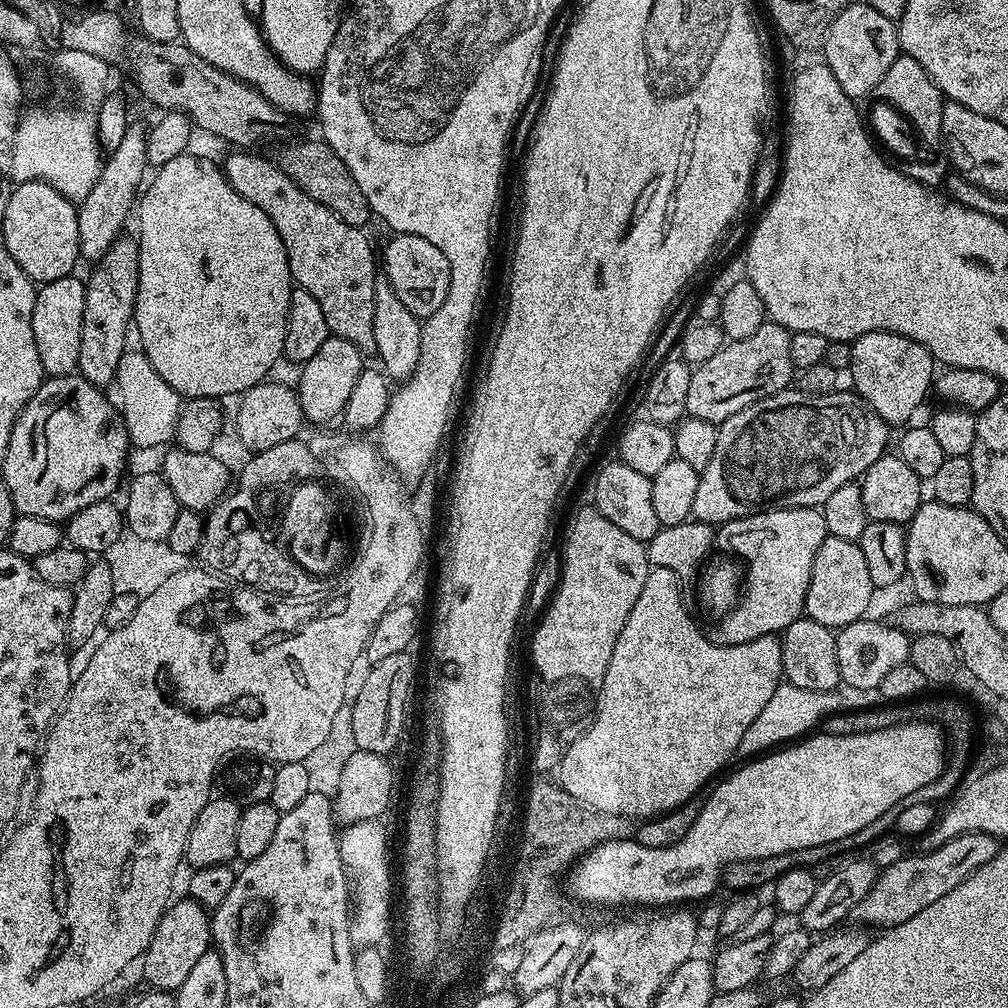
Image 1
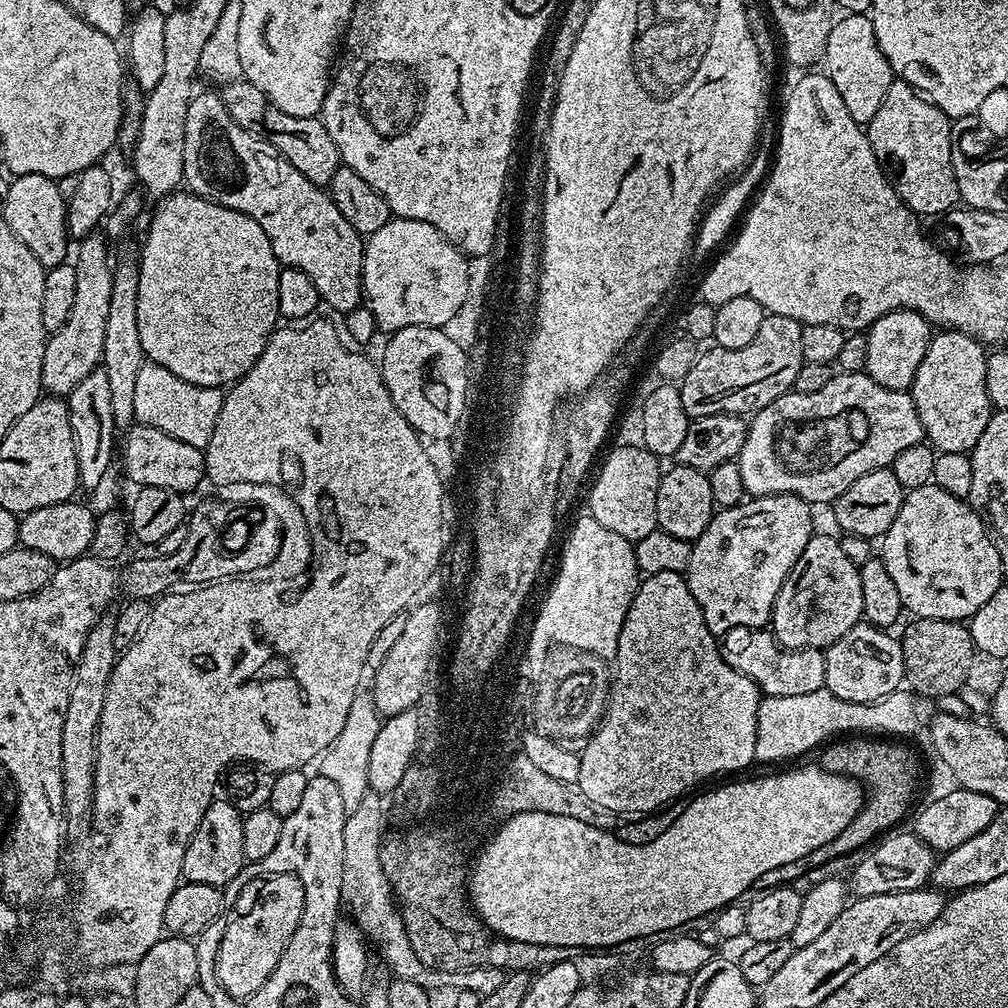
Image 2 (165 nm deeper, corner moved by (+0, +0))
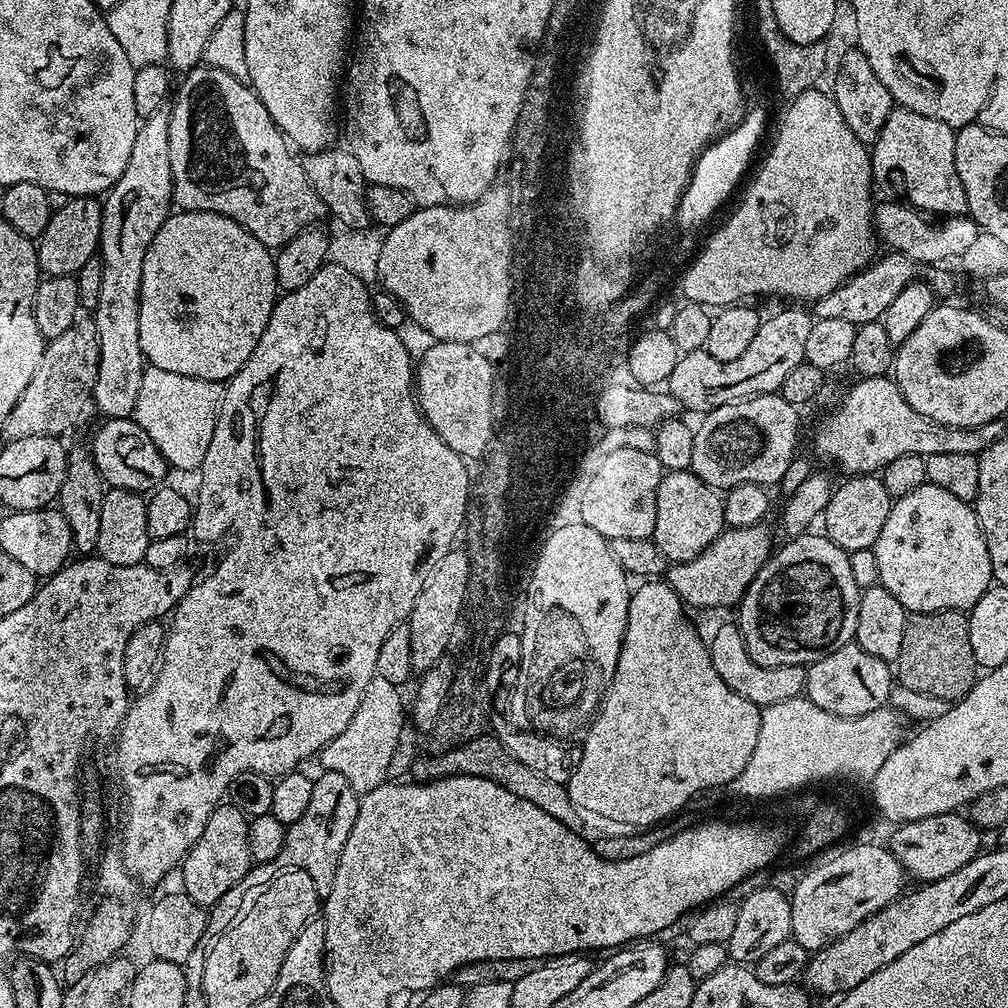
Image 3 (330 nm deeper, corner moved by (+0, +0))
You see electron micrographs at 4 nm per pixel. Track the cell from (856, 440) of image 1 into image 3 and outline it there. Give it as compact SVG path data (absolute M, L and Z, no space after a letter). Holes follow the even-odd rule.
M866 376L840 400L829 416L820 420L812 436L812 448L820 460L837 464L844 474L876 474L894 458L929 457L934 454L970 454L979 457L998 438L1006 434L1003 419L973 428L946 426L918 414L902 394L895 379L888 376Z

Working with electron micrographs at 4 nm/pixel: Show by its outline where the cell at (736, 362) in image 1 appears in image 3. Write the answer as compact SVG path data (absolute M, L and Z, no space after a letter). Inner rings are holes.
M784 306L781 312L772 317L761 319L758 334L746 346L746 350L731 362L718 362L704 348L686 352L676 357L674 370L666 381L666 390L681 409L703 414L714 411L718 406L737 404L751 396L770 396L779 393L782 382L794 366L805 363L806 337L810 335L810 326L814 316L811 311L803 312L800 306Z

